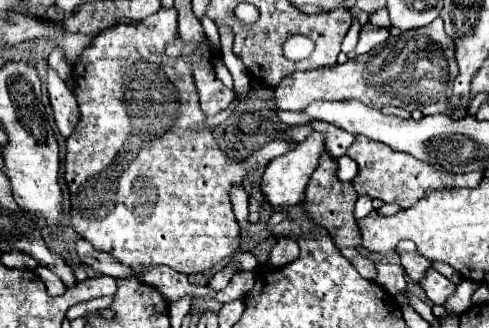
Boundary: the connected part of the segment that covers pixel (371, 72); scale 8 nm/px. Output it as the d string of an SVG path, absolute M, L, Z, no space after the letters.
M435 18L425 28L401 32L399 36L389 36L387 42L375 46L375 50L355 56L345 64L289 74L287 78L283 78L281 84L275 86L273 98L277 110L289 112L301 112L317 100L335 102L355 98L375 110L381 110L383 106L397 106L413 112L419 108L425 116L445 112L453 118L461 118L465 114L463 110L457 110L455 114L447 110L447 90L455 78L455 72L457 66L453 44L443 30L443 20Z

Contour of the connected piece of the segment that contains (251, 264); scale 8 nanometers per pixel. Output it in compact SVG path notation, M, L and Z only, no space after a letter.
M249 252L237 254L235 256L235 262L241 266L241 270L255 270L255 268L259 268L259 262Z

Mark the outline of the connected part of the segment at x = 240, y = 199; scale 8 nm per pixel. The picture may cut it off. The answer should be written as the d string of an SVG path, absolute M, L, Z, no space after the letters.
M235 186L235 188L232 188L230 198L233 212L238 224L240 225L240 227L247 229L247 226L249 224L248 221L249 202L248 202L248 195L245 192L244 187Z

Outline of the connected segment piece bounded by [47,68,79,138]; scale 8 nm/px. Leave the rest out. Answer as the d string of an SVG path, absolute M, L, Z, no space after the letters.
M49 68L49 80L47 80L49 100L53 108L53 118L63 134L63 138L69 138L75 132L75 126L79 122L79 106L73 96L73 92L67 88L67 84L59 78L59 74Z

